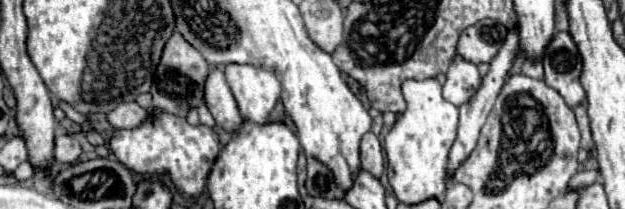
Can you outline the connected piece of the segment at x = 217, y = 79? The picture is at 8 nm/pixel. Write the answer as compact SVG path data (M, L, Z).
M219 68L211 70L211 74L207 78L205 104L211 110L213 118L217 120L217 126L221 126L223 130L235 132L243 126L245 118L241 116L237 102L231 94L231 88L225 82L225 74Z

